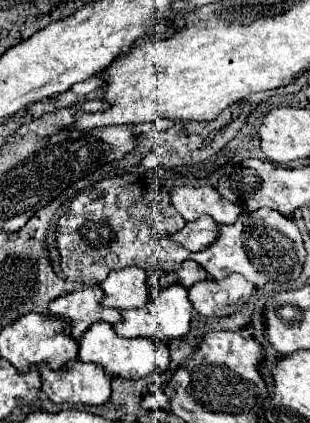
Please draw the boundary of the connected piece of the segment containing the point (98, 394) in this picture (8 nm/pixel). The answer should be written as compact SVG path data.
M73 360L65 370L53 370L47 364L39 366L43 376L43 392L53 402L107 404L111 400L111 376L103 366Z

